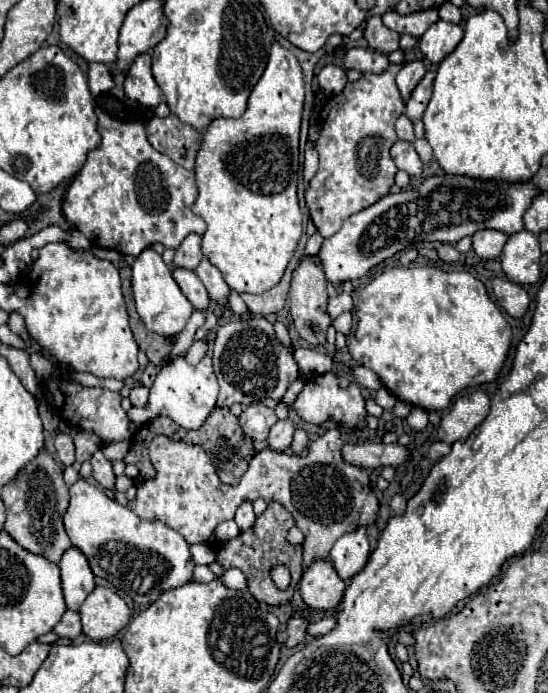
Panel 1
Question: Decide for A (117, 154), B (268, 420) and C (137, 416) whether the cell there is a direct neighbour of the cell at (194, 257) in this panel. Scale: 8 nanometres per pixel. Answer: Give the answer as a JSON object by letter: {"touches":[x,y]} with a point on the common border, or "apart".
{"A":{"touches":[186,236]},"B":"apart","C":"apart"}

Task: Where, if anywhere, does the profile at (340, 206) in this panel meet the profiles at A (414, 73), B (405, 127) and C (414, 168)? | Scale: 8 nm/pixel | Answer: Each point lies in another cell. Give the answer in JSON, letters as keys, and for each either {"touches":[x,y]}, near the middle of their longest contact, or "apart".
{"A":{"touches":[397,86]},"B":{"touches":[395,126]},"C":{"touches":[391,156]}}

